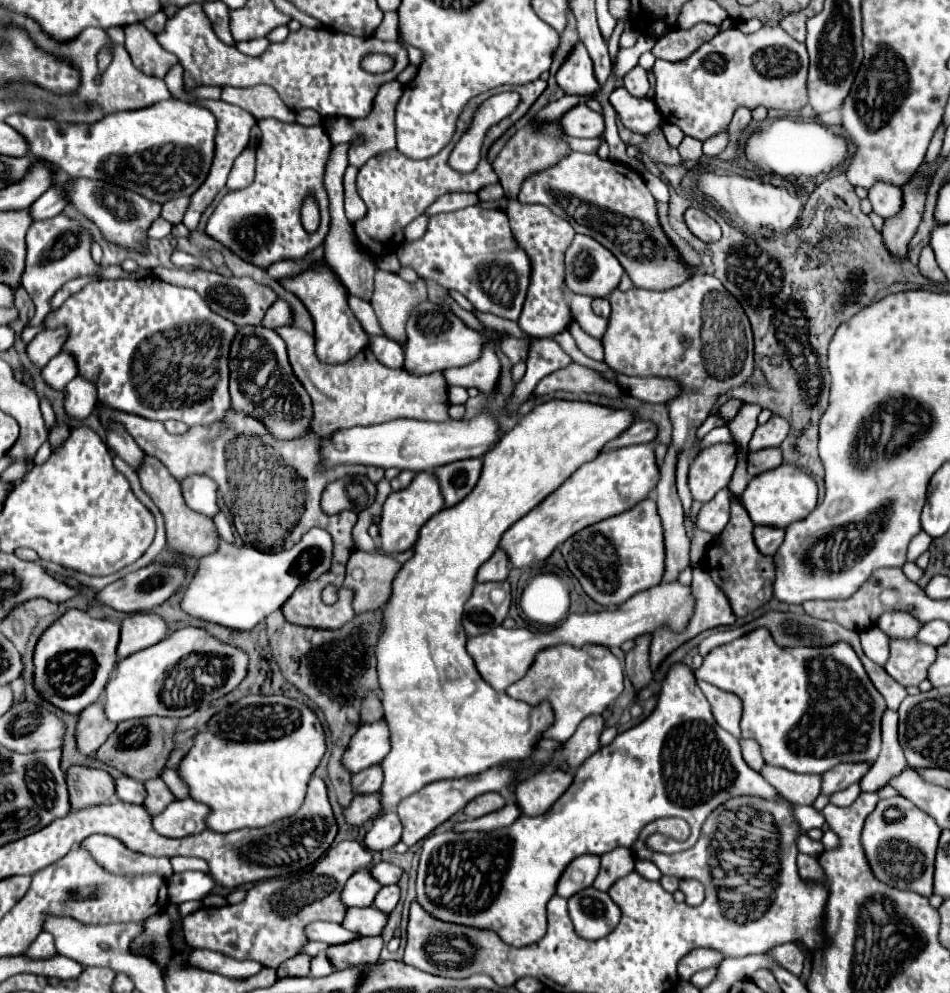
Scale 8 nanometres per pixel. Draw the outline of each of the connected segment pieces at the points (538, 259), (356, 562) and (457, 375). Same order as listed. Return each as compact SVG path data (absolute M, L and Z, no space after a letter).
M511 200L506 209L511 224L513 238L517 244L527 252L531 260L531 284L529 292L523 304L523 312L519 318L519 326L523 332L529 336L555 336L563 330L567 330L571 322L571 308L565 300L563 286L565 286L565 250L569 248L575 230L573 226L555 216L546 206L537 206L537 204L519 204L518 200Z
M355 550L347 562L345 588L353 590L355 614L365 614L381 608L391 592L391 582L401 564L393 556Z
M487 342L483 346L481 356L475 362L471 362L467 366L461 366L461 368L445 370L448 386L465 386L465 388L475 386L481 392L493 390L493 386L499 378L499 370L501 370L493 348L495 348L495 344Z

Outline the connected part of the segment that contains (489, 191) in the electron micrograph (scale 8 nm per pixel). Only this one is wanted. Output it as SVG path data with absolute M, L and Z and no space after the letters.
M497 182L497 184L485 186L485 188L481 188L481 190L477 192L477 196L479 196L481 200L499 200L499 196L501 196L501 184Z

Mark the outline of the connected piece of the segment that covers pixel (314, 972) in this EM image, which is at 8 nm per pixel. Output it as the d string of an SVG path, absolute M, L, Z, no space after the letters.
M321 952L317 958L311 960L311 976L327 976L331 972L335 972L335 970L331 968L325 952Z

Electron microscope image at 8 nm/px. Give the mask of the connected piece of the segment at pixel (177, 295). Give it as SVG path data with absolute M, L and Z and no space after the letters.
M145 276L139 280L97 280L97 282L89 282L87 286L83 286L83 290L79 290L77 294L73 294L71 298L65 300L65 304L57 310L51 310L45 316L45 328L67 328L69 336L63 344L65 352L71 352L71 356L77 362L77 370L79 376L93 382L97 388L97 398L99 402L103 402L109 408L127 412L127 414L137 414L149 420L181 420L187 426L209 426L215 422L225 420L229 408L231 408L231 398L229 398L229 368L227 368L227 348L235 336L235 324L231 324L229 320L225 320L223 316L211 312L207 308L207 302L191 288L181 288L181 286L173 286L167 282L161 282L155 276Z

